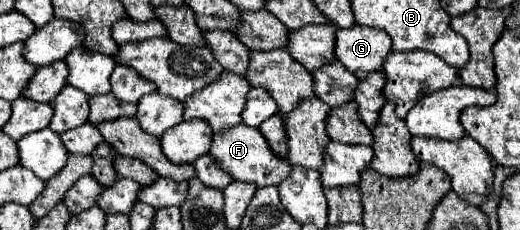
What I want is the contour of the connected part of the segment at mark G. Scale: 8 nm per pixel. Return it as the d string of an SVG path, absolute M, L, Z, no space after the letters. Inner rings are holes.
M354 25L336 31L334 55L358 79L372 69L382 69L388 51L392 51L392 41L380 29Z

